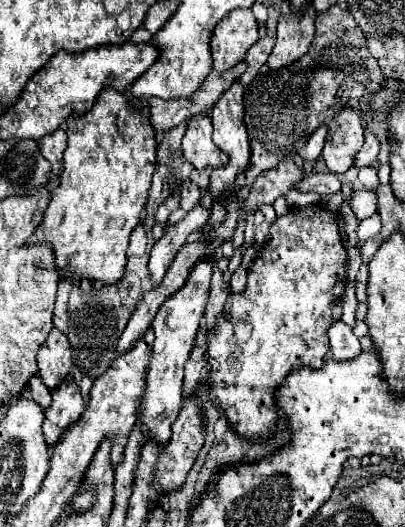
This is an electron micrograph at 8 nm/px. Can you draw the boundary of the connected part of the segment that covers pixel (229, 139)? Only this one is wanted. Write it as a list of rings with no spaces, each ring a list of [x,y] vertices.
[[[234,82],[218,100],[216,100],[216,104],[212,106],[212,124],[214,124],[214,144],[222,150],[222,152],[226,152],[228,154],[228,164],[226,166],[222,166],[222,168],[216,168],[214,172],[212,172],[212,182],[210,182],[210,188],[204,192],[204,196],[200,198],[200,204],[202,206],[208,206],[210,210],[212,210],[212,214],[210,214],[210,220],[208,220],[208,226],[216,226],[216,224],[220,224],[222,220],[224,220],[224,214],[226,214],[226,202],[228,200],[214,200],[216,198],[216,194],[220,194],[220,190],[224,190],[224,188],[228,188],[228,186],[232,186],[232,182],[234,182],[234,178],[236,178],[236,174],[240,174],[240,172],[244,172],[246,170],[246,166],[248,166],[248,162],[250,162],[250,142],[248,142],[248,134],[246,134],[246,126],[244,126],[244,106],[242,106],[242,94],[244,94],[244,88],[242,88],[242,84],[240,82]]]

